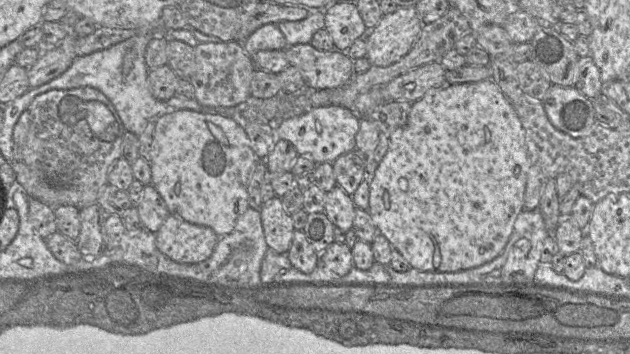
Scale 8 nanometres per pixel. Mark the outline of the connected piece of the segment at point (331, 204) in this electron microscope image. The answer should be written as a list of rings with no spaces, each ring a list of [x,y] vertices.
[[[335,186],[326,192],[324,213],[336,227],[345,231],[353,230],[355,211],[352,195],[347,194],[341,187]]]

